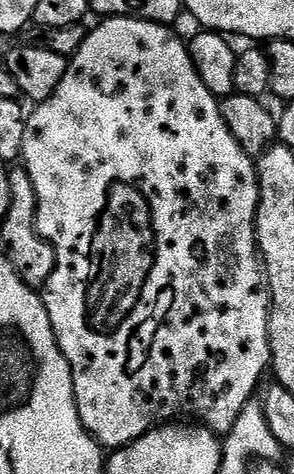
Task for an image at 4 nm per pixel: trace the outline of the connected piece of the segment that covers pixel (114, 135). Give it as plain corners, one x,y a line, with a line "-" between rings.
111,16
102,19
98,24
101,25
94,32
92,29
86,35
83,46
79,46
77,53
69,60
69,68
63,74
63,82
59,82
55,94
51,94
51,98
40,101
34,107
37,109
28,113
25,122
20,159
23,161
24,170
29,176
33,193
37,199
37,234
53,247
53,253
57,256
55,270
51,274
51,278
47,278
44,289
40,293
41,301
45,304
47,318
51,318
51,326
57,339
57,345
61,347
61,352
67,358
67,362
73,371
73,389
75,390
75,402
79,410
79,418
85,429
89,431
90,436
101,445
102,449
125,448
131,442
138,440
143,434
150,432
152,428
176,421
178,418
196,422
198,425
208,428
210,432
214,432
219,438
224,438
233,429
235,422
239,422
239,414
243,410
243,406
247,406
254,399
255,393
262,383
261,375
267,372
271,364
269,355
269,293
263,287
263,265
257,250
257,207
259,206
257,166
254,157
248,156
239,146
239,142
235,142
231,130
227,130
227,126
221,117
221,106
218,97
213,96
211,90
207,90
207,86
203,86
203,78
199,78
199,74
195,70
188,43
184,39
181,41
173,33
174,29
172,27
156,24
150,20
140,20
134,16

